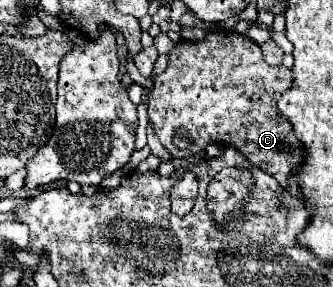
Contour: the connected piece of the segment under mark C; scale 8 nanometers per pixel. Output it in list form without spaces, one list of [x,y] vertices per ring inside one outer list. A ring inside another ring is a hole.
[[[215,28],[203,40],[179,40],[169,52],[165,72],[155,78],[149,94],[149,120],[161,144],[173,154],[183,158],[185,150],[173,146],[173,132],[185,128],[193,140],[189,148],[205,148],[211,142],[237,148],[253,166],[261,166],[271,174],[281,188],[289,188],[291,196],[301,196],[297,186],[289,186],[291,174],[305,158],[303,144],[293,134],[291,122],[277,110],[277,100],[293,84],[293,72],[281,66],[269,66],[263,60],[261,48],[229,28]]]

